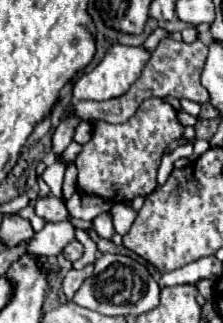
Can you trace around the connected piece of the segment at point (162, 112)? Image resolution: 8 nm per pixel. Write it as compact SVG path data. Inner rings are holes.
M144 100L138 112L124 124L96 122L92 140L84 144L74 164L78 168L78 188L86 194L100 196L110 202L132 200L134 196L148 196L156 190L156 174L164 150L174 140L182 138L184 126L176 118L176 110L160 100Z

